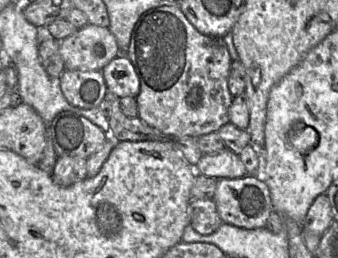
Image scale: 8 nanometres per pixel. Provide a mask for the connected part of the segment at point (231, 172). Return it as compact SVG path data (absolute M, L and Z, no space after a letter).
M229 149L221 152L203 155L196 165L196 172L217 180L236 179L247 175L244 164L239 155Z

